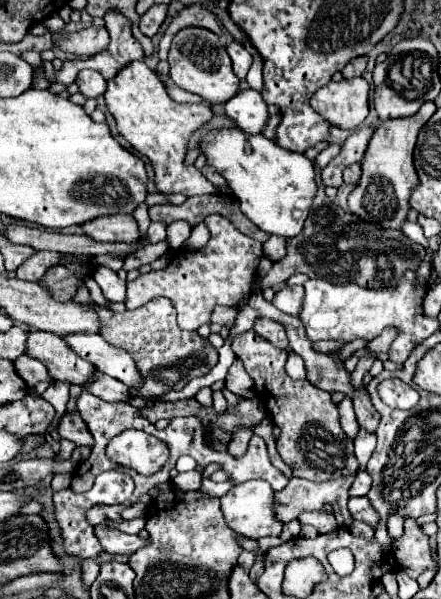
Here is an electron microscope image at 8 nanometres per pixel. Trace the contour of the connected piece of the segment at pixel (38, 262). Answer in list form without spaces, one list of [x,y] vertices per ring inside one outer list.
[[[37,251],[35,255],[25,261],[19,269],[17,269],[17,277],[25,279],[25,281],[37,282],[46,273],[49,267],[59,265],[61,253],[55,251]]]

